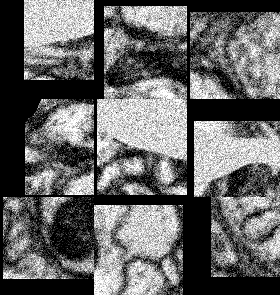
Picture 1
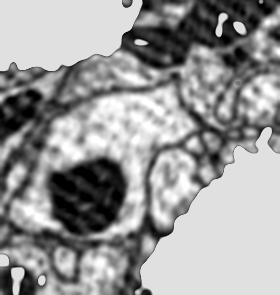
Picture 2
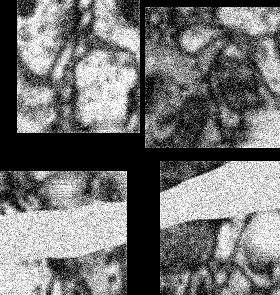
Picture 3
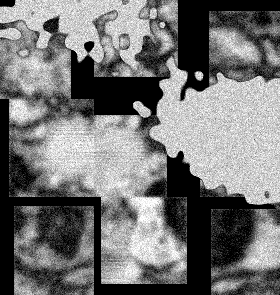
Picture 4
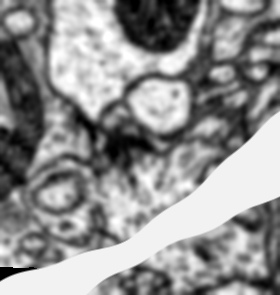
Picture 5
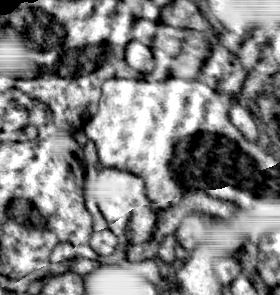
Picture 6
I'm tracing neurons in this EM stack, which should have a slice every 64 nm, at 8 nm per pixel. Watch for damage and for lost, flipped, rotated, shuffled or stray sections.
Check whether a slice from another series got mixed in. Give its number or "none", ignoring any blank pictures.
3

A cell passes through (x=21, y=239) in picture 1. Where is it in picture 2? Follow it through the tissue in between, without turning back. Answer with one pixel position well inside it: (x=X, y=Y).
(x=63, y=259)

